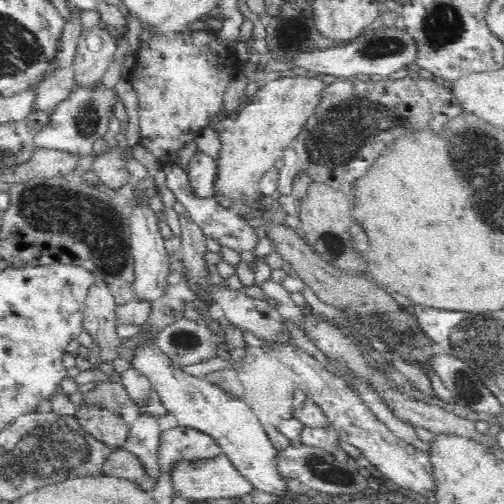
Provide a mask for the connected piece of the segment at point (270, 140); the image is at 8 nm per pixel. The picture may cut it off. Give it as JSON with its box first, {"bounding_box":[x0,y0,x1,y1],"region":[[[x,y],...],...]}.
{"bounding_box":[216,75,328,218],"region":[[[303,75],[283,76],[276,78],[276,80],[272,79],[250,96],[247,105],[242,105],[234,114],[233,127],[220,133],[221,148],[217,160],[216,196],[230,198],[234,202],[236,210],[240,210],[240,214],[246,214],[246,216],[254,218],[255,211],[251,210],[249,206],[252,201],[261,196],[259,180],[266,172],[272,170],[278,158],[283,158],[286,148],[300,134],[306,121],[316,114],[316,108],[324,100],[326,86],[328,86],[328,82],[324,82],[320,78],[310,78],[310,76]]]}

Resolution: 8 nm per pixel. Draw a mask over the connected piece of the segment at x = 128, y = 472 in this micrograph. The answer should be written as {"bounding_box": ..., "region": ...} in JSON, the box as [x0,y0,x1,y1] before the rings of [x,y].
{"bounding_box":[102,448,156,492],"region":[[[124,448],[112,451],[104,461],[102,474],[127,478],[147,492],[154,490],[156,480],[150,478],[142,468],[141,462]]]}

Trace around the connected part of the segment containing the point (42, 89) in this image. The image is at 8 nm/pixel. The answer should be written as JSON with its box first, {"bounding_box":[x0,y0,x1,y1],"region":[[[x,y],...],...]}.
{"bounding_box":[31,68,74,117],"region":[[[58,68],[37,88],[31,110],[43,112],[51,117],[58,104],[70,96],[74,86],[72,69]]]}

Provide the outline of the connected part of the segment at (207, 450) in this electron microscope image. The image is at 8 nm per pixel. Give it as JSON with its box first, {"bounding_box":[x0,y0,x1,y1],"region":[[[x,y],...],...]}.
{"bounding_box":[158,426,223,472],"region":[[[178,426],[161,432],[158,454],[158,464],[164,472],[170,472],[180,459],[214,458],[223,454],[223,450],[211,436],[194,428]]]}

